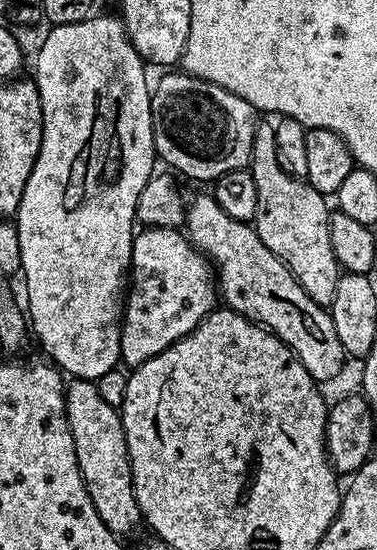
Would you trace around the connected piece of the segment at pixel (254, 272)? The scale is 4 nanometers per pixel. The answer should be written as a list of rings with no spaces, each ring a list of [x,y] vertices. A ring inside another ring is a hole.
[[[209,193],[202,194],[194,203],[187,205],[184,210],[184,230],[188,235],[191,242],[202,251],[203,254],[207,255],[209,261],[213,263],[216,270],[216,286],[220,291],[220,298],[222,298],[227,307],[231,310],[235,310],[238,314],[243,314],[246,318],[251,318],[254,322],[257,322],[259,326],[264,326],[266,329],[270,330],[277,336],[278,339],[286,345],[286,347],[294,353],[295,356],[300,360],[300,364],[304,364],[304,368],[308,368],[308,372],[314,377],[315,382],[319,384],[325,384],[325,382],[330,382],[338,373],[342,370],[342,361],[347,357],[344,352],[344,348],[340,344],[340,336],[336,336],[336,324],[332,324],[332,316],[330,315],[329,309],[320,304],[316,304],[316,300],[312,300],[312,296],[308,296],[308,292],[304,292],[304,288],[296,280],[296,276],[288,269],[284,263],[279,260],[265,244],[260,240],[260,236],[256,231],[254,231],[253,225],[236,220],[232,216],[228,216],[224,212],[224,208],[220,208],[220,204],[216,204],[216,200]]]

